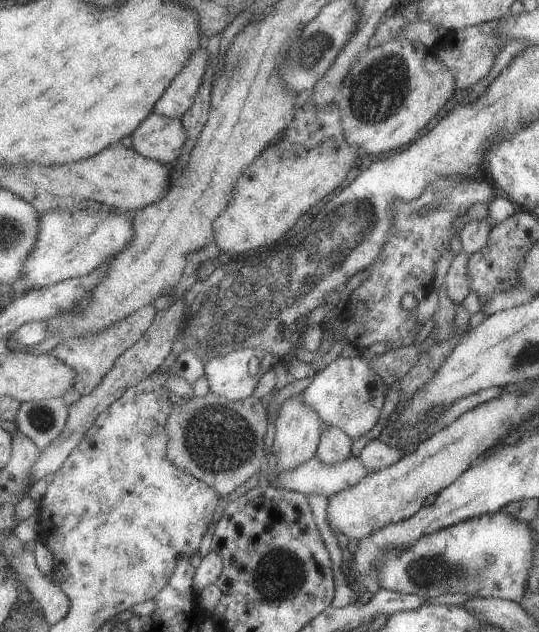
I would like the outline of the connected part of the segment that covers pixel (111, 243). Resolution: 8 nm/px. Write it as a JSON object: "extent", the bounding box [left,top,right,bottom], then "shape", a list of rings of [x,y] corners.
{"extent":[19,209,132,290],"shape":[[[52,209],[38,215],[38,231],[32,251],[20,265],[19,287],[24,290],[49,287],[66,279],[88,275],[124,249],[132,239],[132,223],[127,213],[88,209]]]}

